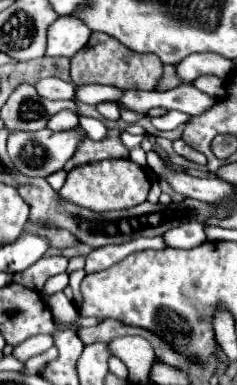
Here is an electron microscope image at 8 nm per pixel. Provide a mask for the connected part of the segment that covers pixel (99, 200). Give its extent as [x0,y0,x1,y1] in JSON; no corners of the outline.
[60,159,150,211]

